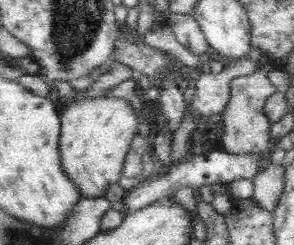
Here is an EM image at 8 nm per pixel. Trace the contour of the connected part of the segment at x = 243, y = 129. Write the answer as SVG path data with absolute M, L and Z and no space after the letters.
M261 62L259 69L253 73L231 79L229 85L229 100L221 112L223 135L221 136L221 151L229 155L259 154L266 159L270 124L263 114L263 105L269 95L275 93L275 88L267 79L268 70L278 69L273 62Z

